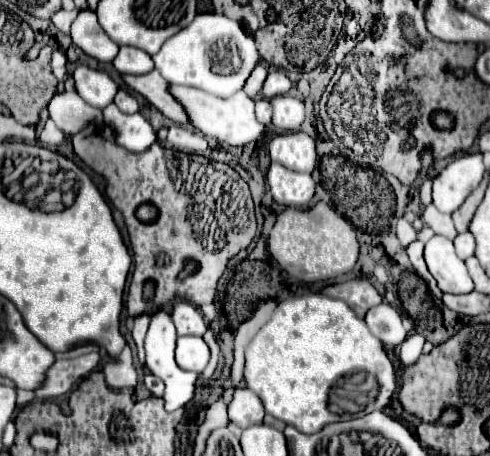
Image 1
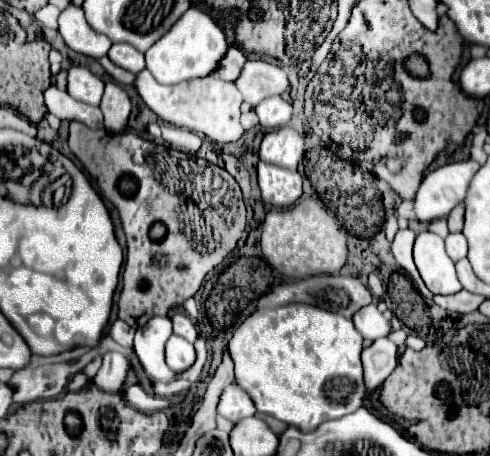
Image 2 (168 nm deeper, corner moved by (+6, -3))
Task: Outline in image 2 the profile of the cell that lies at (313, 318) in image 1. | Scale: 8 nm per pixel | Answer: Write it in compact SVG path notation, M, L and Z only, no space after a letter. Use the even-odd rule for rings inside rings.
M289 303L259 311L257 315L249 315L229 341L229 353L235 361L235 381L243 391L249 393L257 411L273 415L287 425L295 425L305 433L317 429L317 425L321 425L323 421L349 415L363 407L367 387L363 381L361 351L363 337L359 335L351 319L305 303Z

